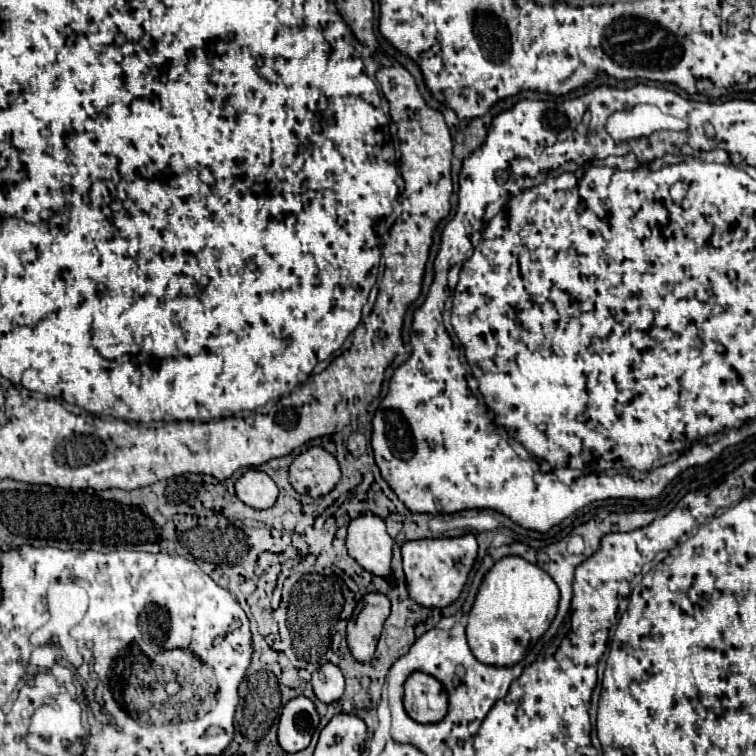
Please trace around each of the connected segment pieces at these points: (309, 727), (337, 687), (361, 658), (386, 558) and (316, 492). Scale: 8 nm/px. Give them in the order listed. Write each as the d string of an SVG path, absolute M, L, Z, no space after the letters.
M305 695L291 699L279 717L279 745L287 753L297 753L311 743L319 727L319 713L313 701Z
M327 663L313 673L311 685L321 703L333 703L341 699L345 691L345 677L337 665Z
M367 593L361 611L347 623L347 643L359 663L371 661L383 623L389 617L389 599L383 593Z
M363 513L349 523L347 549L363 569L389 579L391 547L393 539L387 535L385 521L379 515Z
M323 447L303 451L289 467L289 483L297 493L311 497L327 495L341 479L339 463Z

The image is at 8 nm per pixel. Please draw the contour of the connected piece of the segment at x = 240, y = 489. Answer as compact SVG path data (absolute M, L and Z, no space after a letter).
M249 469L237 479L235 491L237 491L237 497L253 509L273 507L279 495L279 489L273 483L273 479L257 469Z

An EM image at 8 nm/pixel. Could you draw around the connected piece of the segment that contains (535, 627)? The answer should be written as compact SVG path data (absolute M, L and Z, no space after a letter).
M503 557L485 575L473 609L467 619L467 641L473 655L495 667L511 667L519 663L527 649L533 647L549 629L559 603L559 587L537 565L523 557Z

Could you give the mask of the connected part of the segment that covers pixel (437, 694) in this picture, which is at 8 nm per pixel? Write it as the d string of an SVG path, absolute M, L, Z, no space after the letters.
M415 671L405 681L405 711L417 723L437 723L447 715L447 691L427 673Z

